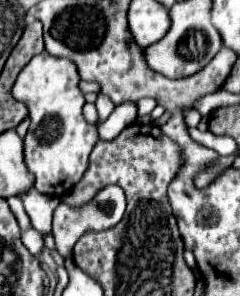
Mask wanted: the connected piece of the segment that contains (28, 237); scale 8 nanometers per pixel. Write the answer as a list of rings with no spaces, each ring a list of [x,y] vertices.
[[[25,230],[21,238],[23,238],[23,244],[31,250],[33,256],[39,256],[41,254],[41,250],[43,250],[43,236],[39,236],[39,232]]]

